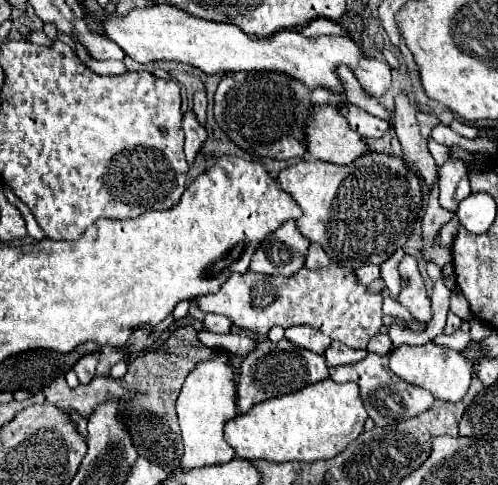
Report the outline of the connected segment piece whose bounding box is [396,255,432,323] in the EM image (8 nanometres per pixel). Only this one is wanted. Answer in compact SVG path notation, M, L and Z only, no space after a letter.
M404 255L404 263L400 263L398 271L400 271L400 279L406 279L406 285L402 285L396 301L404 305L412 317L428 323L432 319L432 309L430 309L430 299L426 295L426 287L418 271L416 259L410 255Z

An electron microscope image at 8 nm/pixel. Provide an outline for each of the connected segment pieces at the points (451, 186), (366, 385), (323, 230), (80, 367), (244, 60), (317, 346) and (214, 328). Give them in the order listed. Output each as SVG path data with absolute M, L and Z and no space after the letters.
M450 161L440 167L440 207L456 213L458 203L470 195L468 167L464 161Z
M368 355L366 359L352 363L352 365L340 365L336 369L330 369L330 379L336 383L346 383L346 381L354 381L360 387L360 397L364 401L364 407L368 411L368 417L384 427L402 419L410 419L418 413L424 413L426 409L432 407L434 397L432 393L428 393L426 389L408 385L406 381L402 381L400 377L396 377L390 369L388 369L388 355L380 357L380 355Z
M366 153L358 157L354 163L346 167L338 167L326 161L300 161L292 167L286 167L278 173L278 185L300 205L302 217L296 219L298 231L310 241L318 243L332 261L338 265L348 265L358 269L366 263L382 265L398 247L402 247L412 233L416 219L420 219L420 203L422 191L418 177L408 171L400 157L384 155L384 153Z
M88 353L74 365L74 371L76 371L82 385L88 385L94 379L96 365L98 365L98 353Z
M164 3L148 9L132 9L124 17L120 17L116 11L90 13L90 17L98 21L104 33L114 43L118 43L128 57L132 57L138 63L180 61L198 67L206 75L228 73L228 71L280 71L302 81L310 89L326 87L336 93L344 93L336 77L336 65L346 63L370 97L380 97L390 87L388 63L382 59L366 59L350 37L306 39L296 31L282 29L272 37L258 39L258 37L248 37L236 25L204 21L200 17L184 13L182 9L176 9L174 5L164 5Z
M294 325L286 329L286 339L292 341L294 345L300 345L304 349L310 349L318 355L322 355L328 345L330 345L330 337L326 337L324 333L308 327L308 325Z
M208 313L204 319L204 327L212 333L230 333L232 329L232 321L228 321L228 317L224 315L216 315L216 313Z

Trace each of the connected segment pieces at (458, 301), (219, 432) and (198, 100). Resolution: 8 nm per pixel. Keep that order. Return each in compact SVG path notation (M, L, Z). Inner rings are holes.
M454 289L452 295L450 295L450 311L452 311L454 315L458 315L460 319L464 319L464 321L472 317L472 313L470 313L470 309L468 309L468 301L466 301L466 297L464 297L458 289Z
M220 353L220 357L214 357L214 359L210 359L210 361L202 361L202 363L198 363L196 365L196 369L186 377L186 381L184 381L184 385L182 385L182 391L180 391L180 395L178 395L178 401L176 401L176 411L178 411L178 421L180 421L180 429L182 429L182 439L184 439L184 455L182 455L182 461L180 461L180 469L194 469L194 467L204 467L204 465L216 465L216 463L228 463L232 457L234 457L234 449L226 443L226 439L224 439L224 425L226 425L226 421L230 421L230 417L236 417L238 413L236 413L236 405L234 405L234 383L232 383L232 367L228 365L228 359L224 359L222 357L222 353Z
M196 91L194 95L194 107L192 107L194 115L200 119L200 125L206 125L206 91Z

